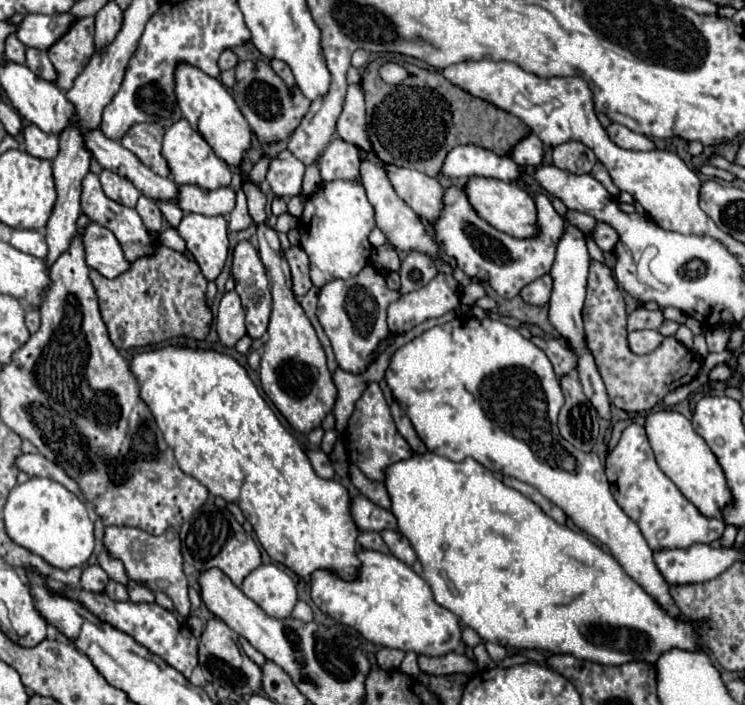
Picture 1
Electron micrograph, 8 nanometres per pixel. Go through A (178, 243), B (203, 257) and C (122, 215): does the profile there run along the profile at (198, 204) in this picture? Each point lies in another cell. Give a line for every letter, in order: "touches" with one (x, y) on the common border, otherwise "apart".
A: apart
B: touches (204, 215)
C: apart

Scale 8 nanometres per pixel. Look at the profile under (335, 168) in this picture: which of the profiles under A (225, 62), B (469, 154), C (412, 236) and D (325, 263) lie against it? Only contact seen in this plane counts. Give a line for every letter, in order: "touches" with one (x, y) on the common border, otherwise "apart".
A: apart
B: apart
C: touches (359, 169)
D: touches (340, 178)

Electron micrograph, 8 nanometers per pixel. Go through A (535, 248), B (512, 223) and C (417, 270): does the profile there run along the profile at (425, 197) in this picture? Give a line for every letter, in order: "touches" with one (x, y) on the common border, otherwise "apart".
A: touches (442, 210)
B: apart
C: apart

